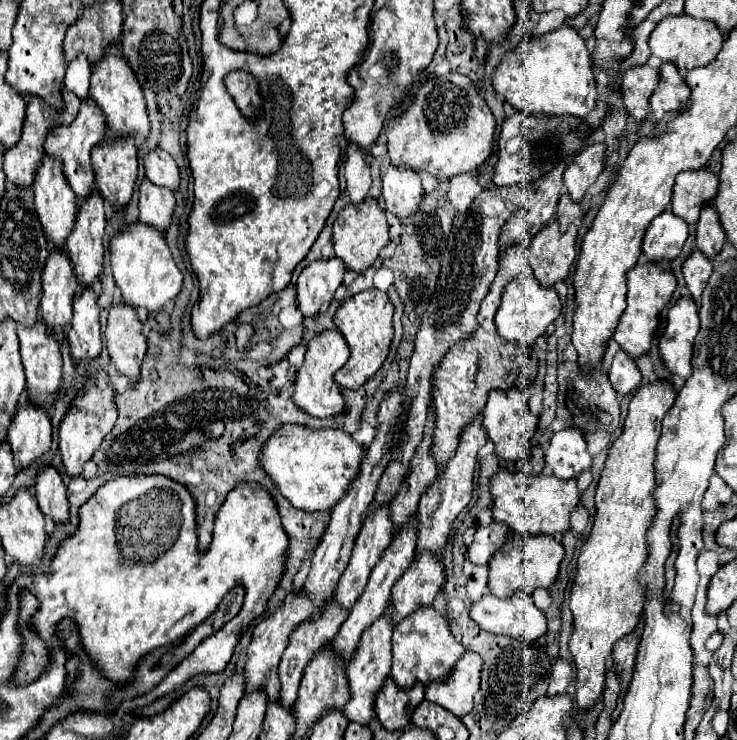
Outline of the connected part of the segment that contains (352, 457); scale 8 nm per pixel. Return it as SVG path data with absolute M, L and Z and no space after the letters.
M302 424L280 426L260 450L260 466L276 484L278 492L308 512L328 512L348 490L350 480L360 472L364 448L340 430L310 430Z

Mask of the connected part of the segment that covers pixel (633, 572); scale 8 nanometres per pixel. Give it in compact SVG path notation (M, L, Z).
M656 382L654 386L644 386L636 390L636 394L630 400L628 416L624 422L622 436L614 440L612 448L608 450L606 466L602 470L598 490L596 490L596 518L590 536L586 538L582 552L578 556L576 576L572 584L570 594L570 610L574 616L574 630L568 640L570 658L576 666L576 706L580 710L590 710L604 688L606 678L606 662L612 652L612 646L626 634L634 632L634 628L640 622L640 604L644 602L644 596L640 596L640 588L636 588L636 576L640 568L644 566L646 552L646 532L648 524L652 522L652 516L656 514L652 490L656 488L654 480L654 454L656 444L660 438L660 422L668 408L672 406L672 400L676 398L676 390L668 382Z

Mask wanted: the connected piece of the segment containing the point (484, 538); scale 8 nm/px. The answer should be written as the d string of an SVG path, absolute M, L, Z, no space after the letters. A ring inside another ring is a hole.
M492 522L488 526L476 528L476 534L466 552L466 558L472 564L488 564L494 552L498 552L506 542L506 536L508 536L508 526L500 522Z

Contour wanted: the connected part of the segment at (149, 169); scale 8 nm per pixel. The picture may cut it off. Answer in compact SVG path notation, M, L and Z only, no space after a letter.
M154 148L144 156L144 170L146 170L146 178L152 180L154 184L160 184L172 190L176 190L180 184L180 170L174 158L162 148Z

